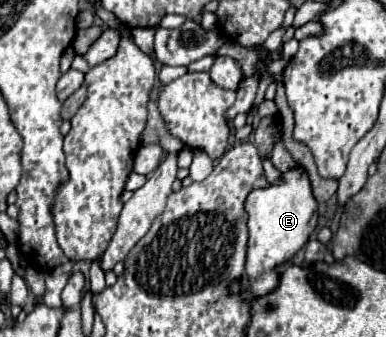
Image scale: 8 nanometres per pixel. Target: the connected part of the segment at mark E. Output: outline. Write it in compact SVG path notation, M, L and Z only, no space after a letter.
M296 163L294 169L282 171L280 183L270 183L268 187L250 191L244 203L244 211L248 213L250 233L246 277L250 281L250 293L260 297L270 293L278 283L274 267L292 259L318 225L318 201L314 199L308 171Z

